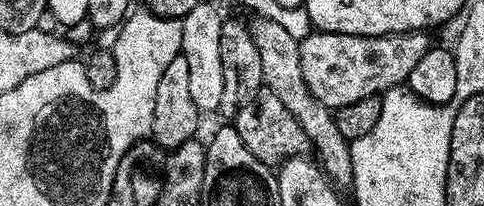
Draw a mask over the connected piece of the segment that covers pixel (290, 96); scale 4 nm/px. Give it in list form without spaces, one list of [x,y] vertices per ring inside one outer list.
[[[272,19],[251,20],[252,36],[254,45],[258,45],[258,57],[262,57],[262,77],[264,87],[282,101],[290,113],[294,113],[294,121],[306,129],[306,137],[311,150],[316,151],[315,158],[318,166],[325,175],[328,182],[337,189],[348,189],[352,185],[352,162],[350,161],[350,143],[344,139],[335,124],[333,112],[322,101],[310,93],[306,81],[302,77],[302,57],[300,56],[300,39],[292,36],[280,23]]]

